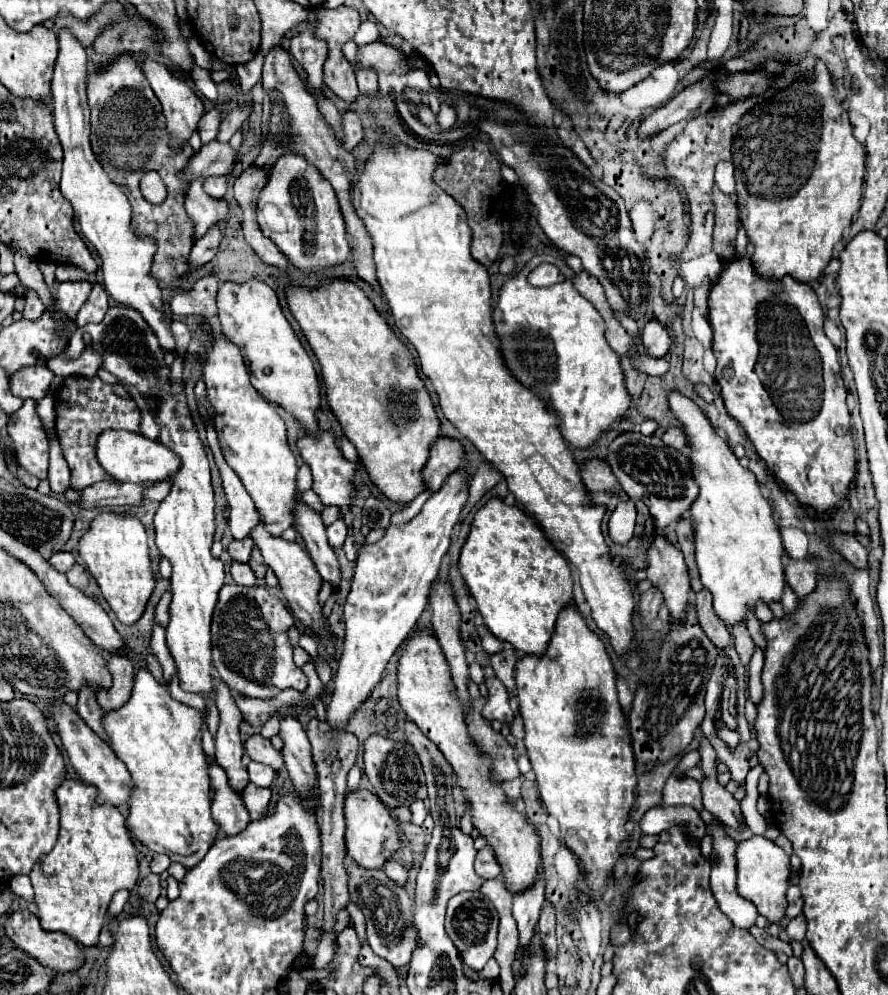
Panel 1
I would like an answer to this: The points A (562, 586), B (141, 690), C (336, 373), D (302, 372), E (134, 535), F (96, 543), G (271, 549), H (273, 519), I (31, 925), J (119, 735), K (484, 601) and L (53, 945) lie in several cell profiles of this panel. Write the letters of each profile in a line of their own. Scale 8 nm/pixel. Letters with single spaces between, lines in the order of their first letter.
A K
B J
C
D
E F
G
H
I L

